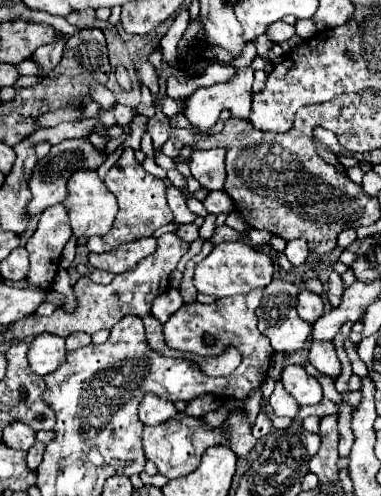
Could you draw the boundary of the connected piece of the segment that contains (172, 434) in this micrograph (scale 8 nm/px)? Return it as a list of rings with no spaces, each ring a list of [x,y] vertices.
[[[176,413],[170,421],[156,427],[144,427],[144,433],[142,433],[142,447],[146,457],[154,461],[158,473],[166,475],[168,479],[184,477],[196,471],[196,467],[200,465],[202,453],[214,445],[230,447],[224,427],[220,425],[218,429],[214,429],[202,417],[190,417],[186,413]]]

